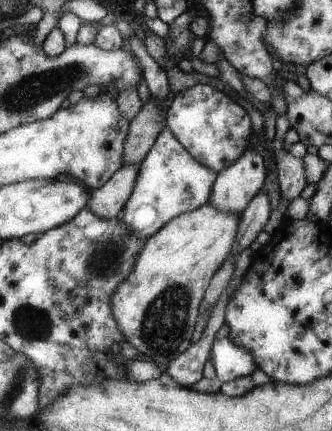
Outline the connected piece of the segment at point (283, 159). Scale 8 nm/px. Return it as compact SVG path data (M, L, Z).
M287 113L277 116L276 126L273 148L278 170L278 184L282 191L281 197L293 201L301 196L302 191L309 184L308 178L306 178L306 166L302 158L292 156L282 146L283 131L291 128Z

